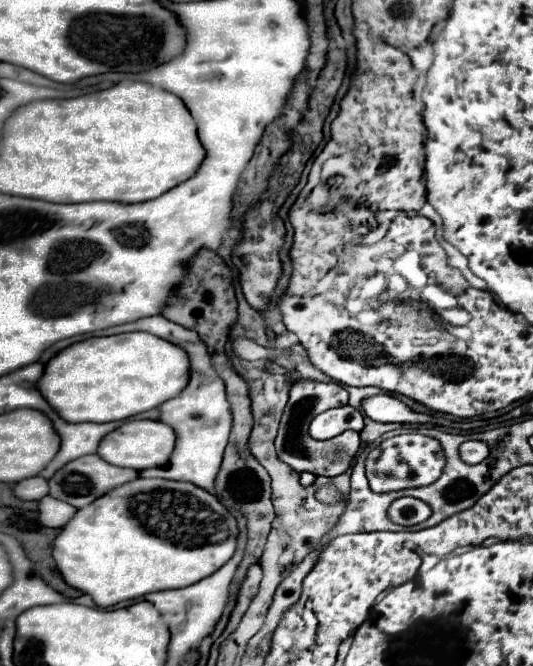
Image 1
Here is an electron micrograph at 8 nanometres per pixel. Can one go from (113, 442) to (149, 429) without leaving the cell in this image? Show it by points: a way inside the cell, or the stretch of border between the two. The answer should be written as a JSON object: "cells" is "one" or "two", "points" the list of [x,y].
{"cells":"one","points":[[133,440]]}

